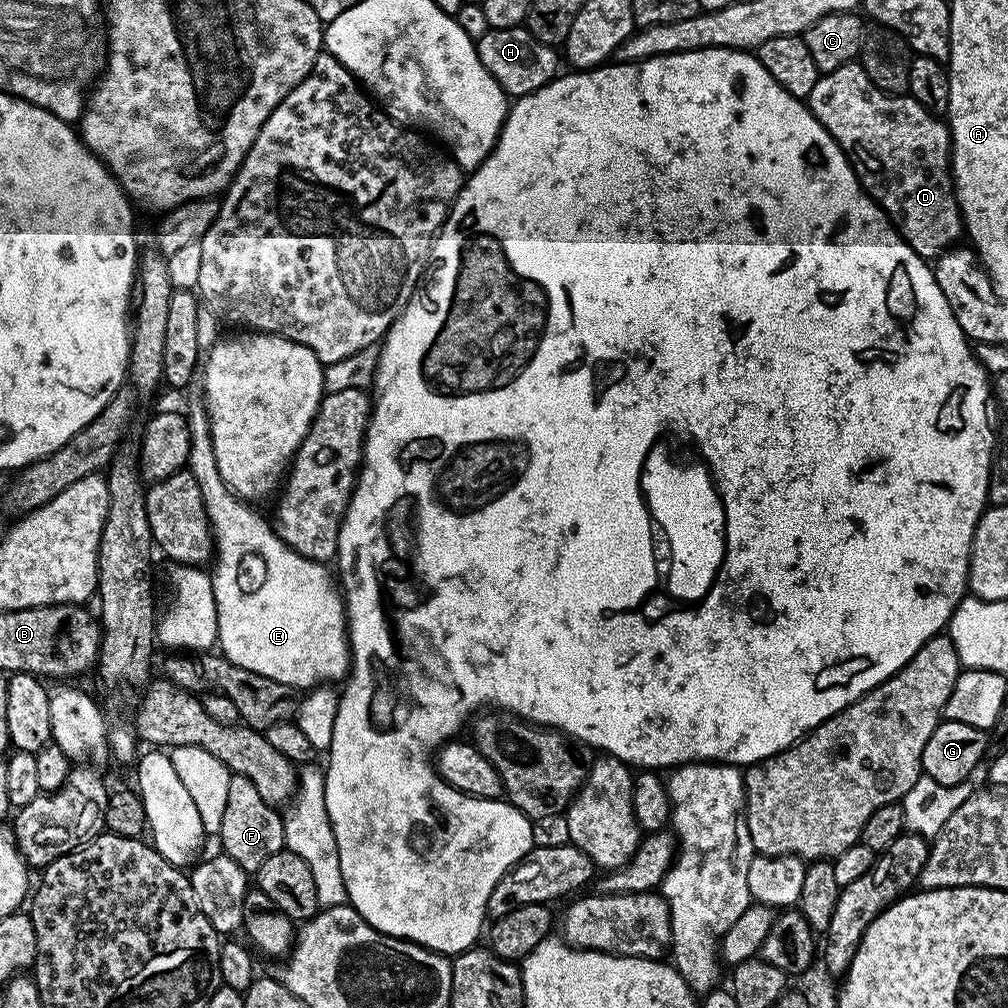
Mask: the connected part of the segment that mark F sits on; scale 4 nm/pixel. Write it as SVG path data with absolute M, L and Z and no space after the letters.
M237 776L230 778L230 790L226 794L226 810L222 814L222 826L218 833L223 855L234 858L244 871L254 874L270 858L270 854L285 851L284 817L273 805L267 804L258 794L257 787L249 778Z

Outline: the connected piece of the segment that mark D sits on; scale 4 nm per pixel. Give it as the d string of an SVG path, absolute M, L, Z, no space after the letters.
M859 62L823 73L814 90L810 90L806 103L846 154L865 192L880 205L900 237L923 260L935 261L941 252L959 241L956 239L964 232L964 222L956 201L956 186L952 183L952 138L941 117L926 111L907 94L883 92L874 86Z

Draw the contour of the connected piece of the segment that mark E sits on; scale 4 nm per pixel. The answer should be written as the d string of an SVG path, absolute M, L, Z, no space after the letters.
M203 407L196 408L193 412L189 411L187 413L188 425L190 426L190 454L188 455L188 463L186 465L187 471L190 471L194 474L194 482L198 482L198 490L202 490L202 500L206 502L206 514L208 515L208 521L210 522L210 526L212 527L212 539L214 541L214 563L210 568L210 575L212 577L212 585L214 586L214 602L216 603L216 609L218 610L218 648L222 655L230 661L232 664L237 664L238 666L242 666L246 670L250 670L254 674L262 674L266 678L274 678L274 682L282 682L286 685L287 688L291 688L293 690L301 690L300 688L304 688L303 690L311 690L316 688L317 686L323 685L325 682L332 682L328 680L340 680L343 681L345 677L349 675L350 672L350 637L346 631L346 605L344 603L344 597L338 591L337 581L334 579L333 573L332 576L327 571L329 570L325 565L319 564L316 560L311 560L310 558L306 558L302 554L298 554L293 548L290 547L286 542L282 542L280 537L276 535L276 529L273 527L271 523L268 524L263 520L262 517L259 516L258 513L255 512L253 505L251 503L245 502L240 499L239 496L236 495L235 492L232 491L230 486L226 486L226 482L222 482L222 474L218 474L218 461L214 458L214 446L212 445L212 435L210 434L210 426L208 425L208 417L206 415L205 409Z

